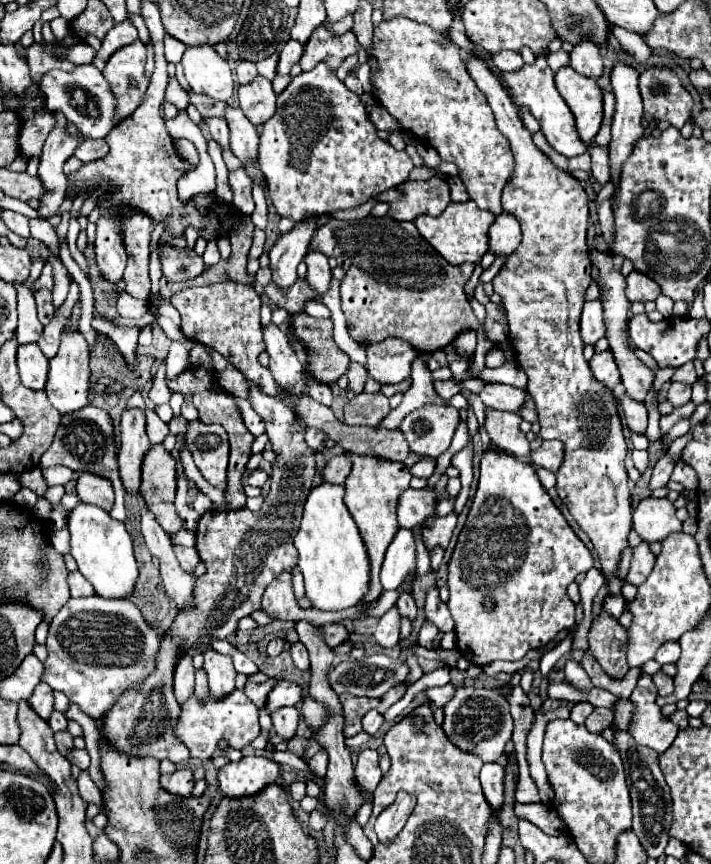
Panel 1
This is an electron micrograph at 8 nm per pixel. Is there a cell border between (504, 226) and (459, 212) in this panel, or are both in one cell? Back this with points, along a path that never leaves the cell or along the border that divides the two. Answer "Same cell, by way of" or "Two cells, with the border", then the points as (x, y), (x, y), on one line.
Two cells, with the border (488, 252), (488, 230), (489, 227), (495, 222), (496, 216)

